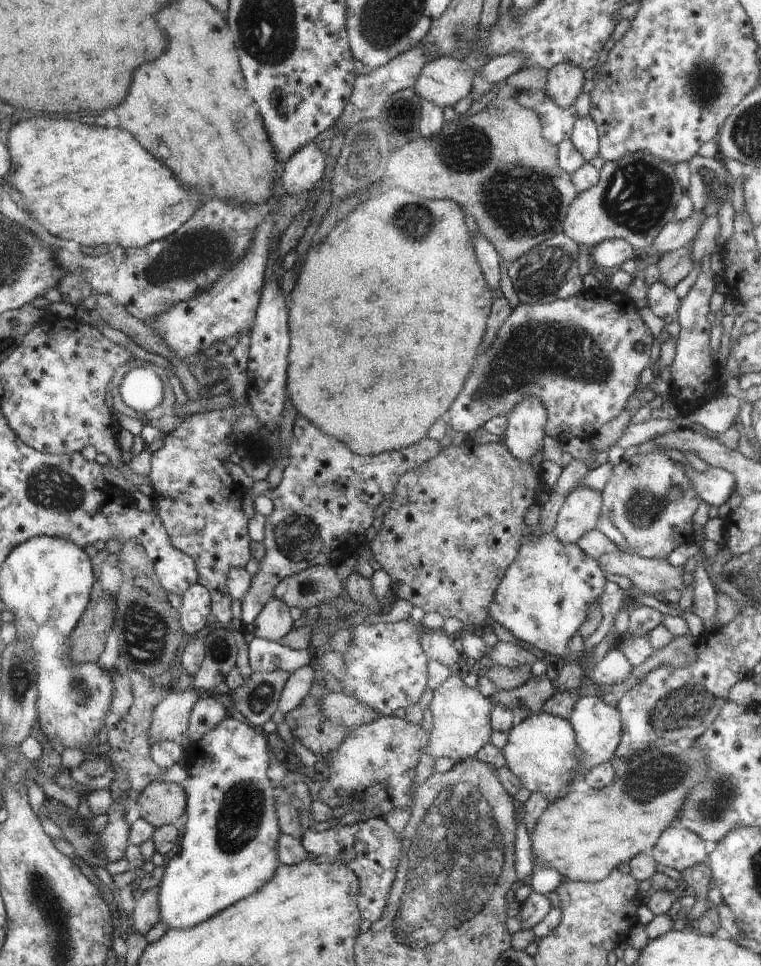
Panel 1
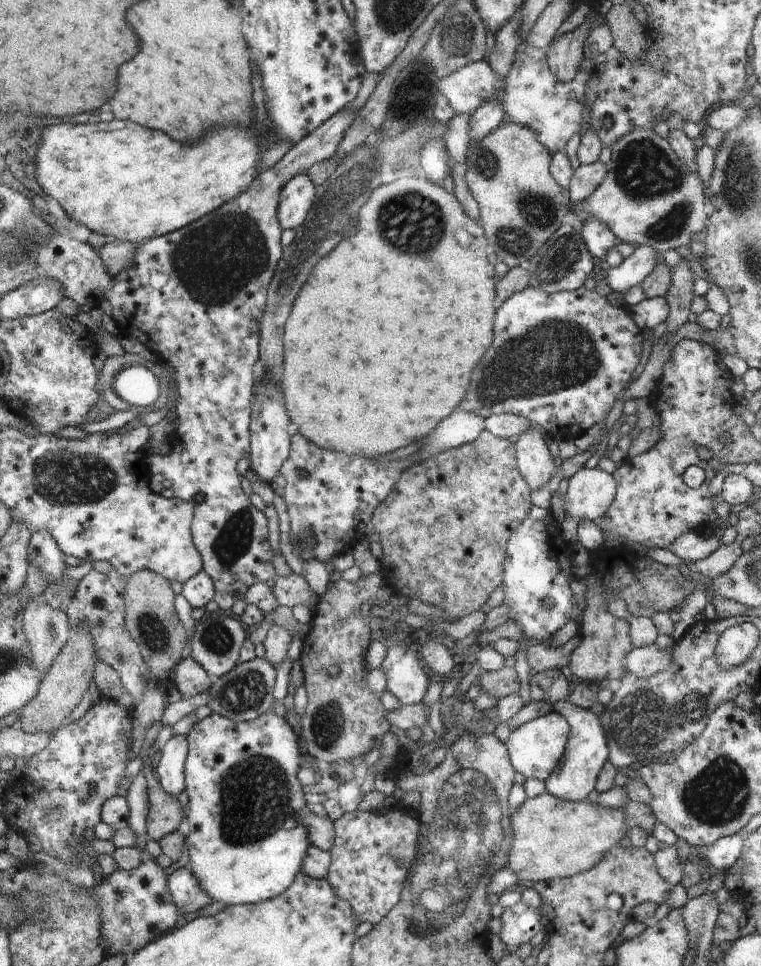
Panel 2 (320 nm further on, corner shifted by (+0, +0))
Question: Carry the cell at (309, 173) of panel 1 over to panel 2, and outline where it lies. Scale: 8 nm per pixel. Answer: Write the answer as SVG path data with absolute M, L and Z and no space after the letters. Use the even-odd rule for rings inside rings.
M307 173L296 175L281 192L280 206L277 207L277 218L283 230L298 228L312 204L314 204L315 188Z

